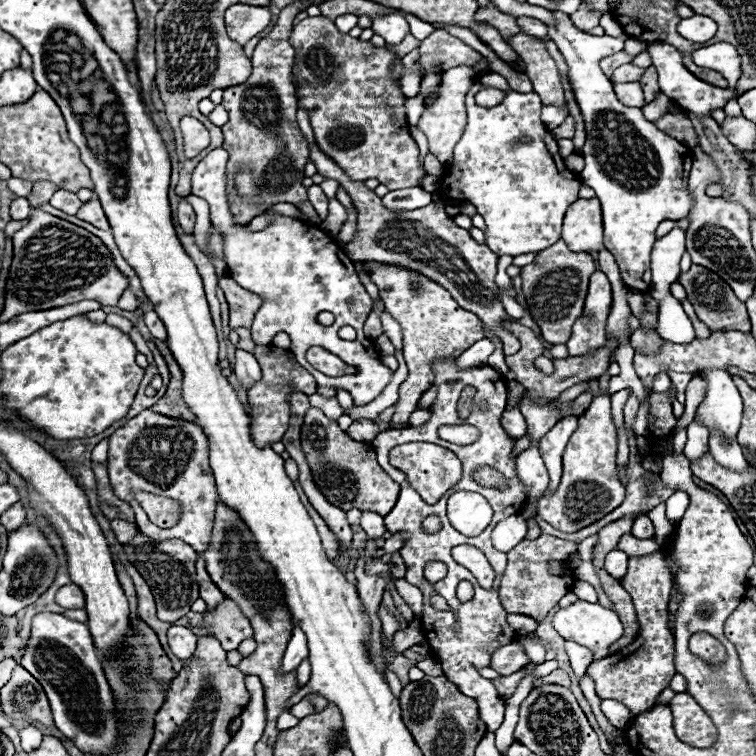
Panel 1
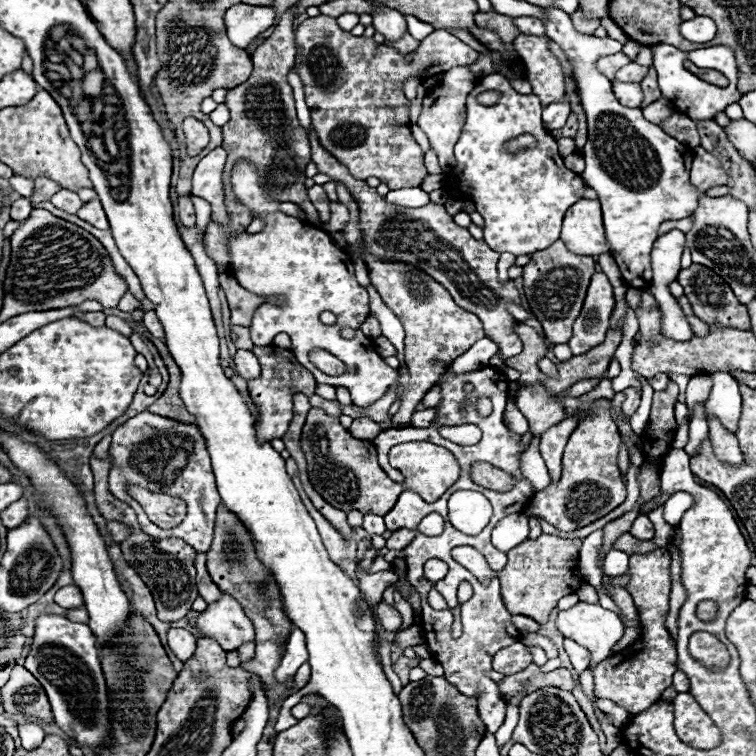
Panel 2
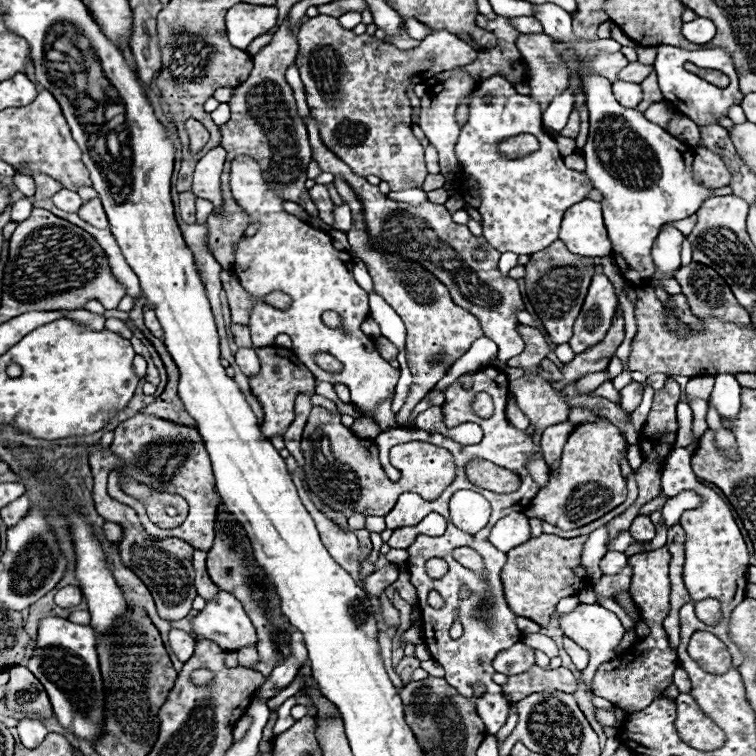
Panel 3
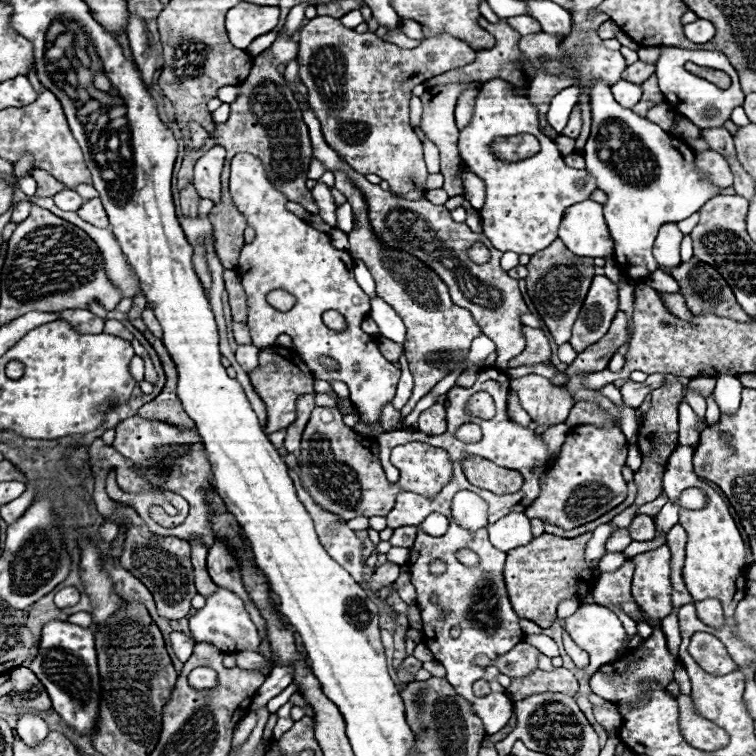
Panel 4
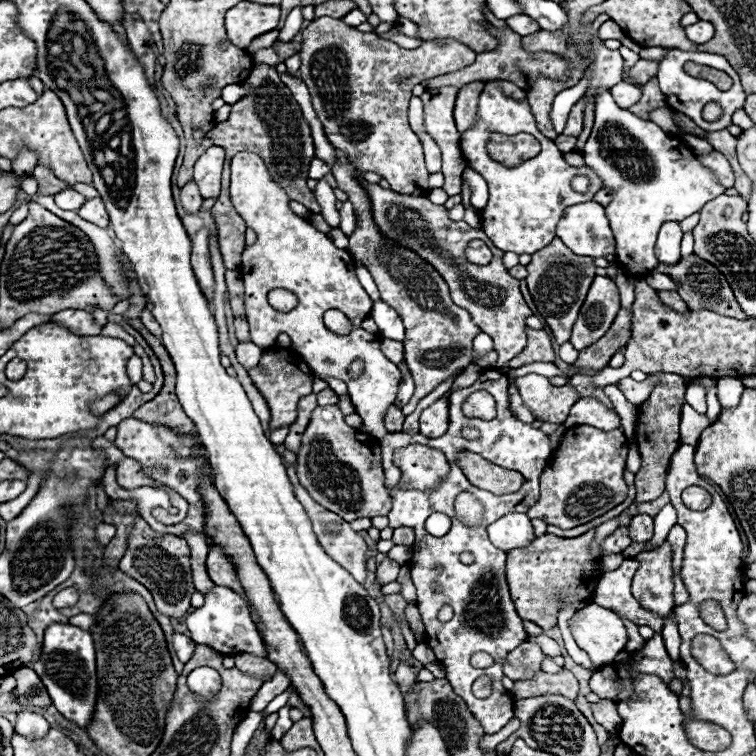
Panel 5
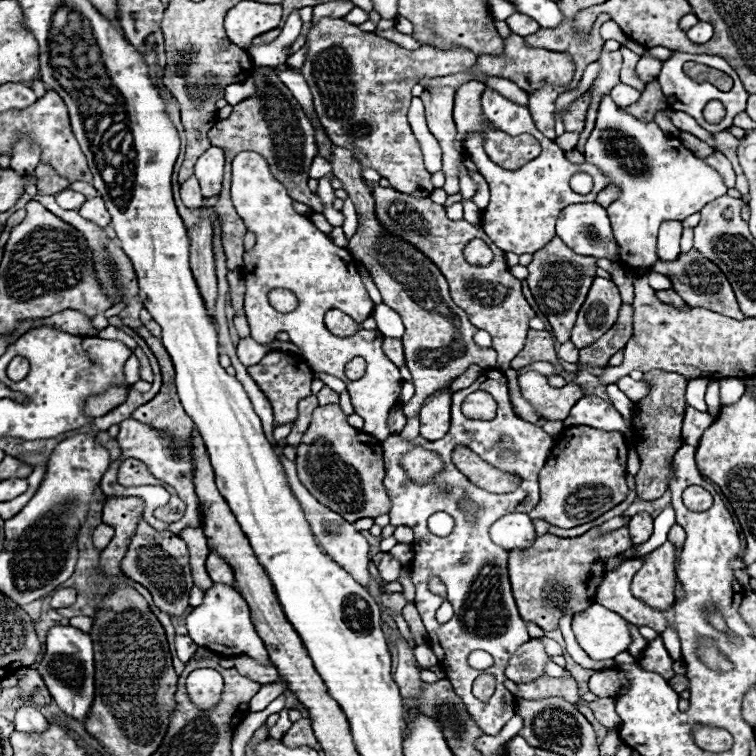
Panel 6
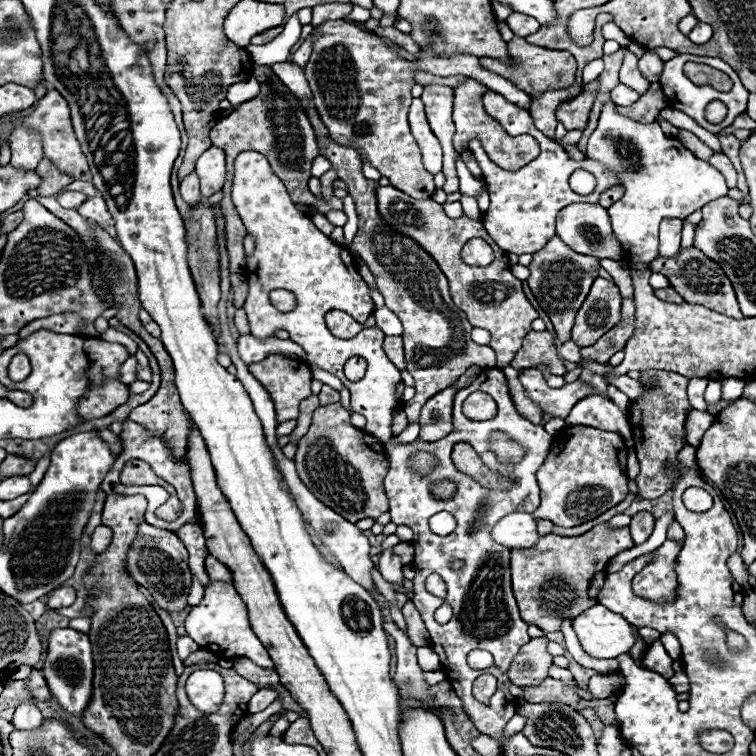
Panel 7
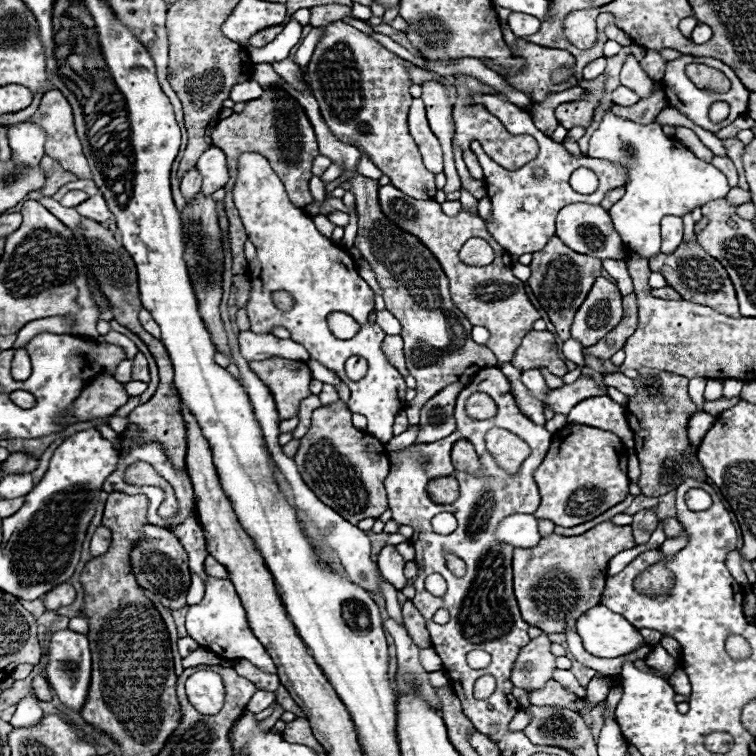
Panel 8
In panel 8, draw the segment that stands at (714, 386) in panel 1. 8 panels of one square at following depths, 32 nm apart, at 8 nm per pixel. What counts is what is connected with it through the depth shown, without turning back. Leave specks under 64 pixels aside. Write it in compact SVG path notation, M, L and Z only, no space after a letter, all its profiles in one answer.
M736 378L724 380L724 398L736 398L736 396L740 396L742 386L744 386L742 380L736 380Z

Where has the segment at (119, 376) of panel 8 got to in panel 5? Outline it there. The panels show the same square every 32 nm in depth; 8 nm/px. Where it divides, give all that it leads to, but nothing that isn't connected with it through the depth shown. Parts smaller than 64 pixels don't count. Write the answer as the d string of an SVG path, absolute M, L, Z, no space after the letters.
M132 356L128 360L128 376L132 382L140 382L142 380L142 360L138 356Z

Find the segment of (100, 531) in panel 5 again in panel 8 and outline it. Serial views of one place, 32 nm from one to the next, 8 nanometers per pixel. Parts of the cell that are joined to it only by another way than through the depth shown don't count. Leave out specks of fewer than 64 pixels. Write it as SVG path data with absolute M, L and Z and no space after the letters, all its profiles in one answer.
M98 526L96 532L94 532L94 536L92 536L90 554L92 554L92 556L102 556L102 554L108 550L108 546L110 546L110 536L112 536L112 532L110 532L108 528Z

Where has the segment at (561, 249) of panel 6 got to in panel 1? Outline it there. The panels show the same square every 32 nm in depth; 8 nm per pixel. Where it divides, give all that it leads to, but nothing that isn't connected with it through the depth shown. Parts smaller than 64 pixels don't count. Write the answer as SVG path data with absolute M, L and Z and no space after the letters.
M558 240L550 248L538 252L534 264L520 268L522 292L528 304L528 312L540 326L540 334L548 344L566 344L566 340L570 338L572 324L582 316L588 278L594 270L594 258L586 252L568 250L564 240Z

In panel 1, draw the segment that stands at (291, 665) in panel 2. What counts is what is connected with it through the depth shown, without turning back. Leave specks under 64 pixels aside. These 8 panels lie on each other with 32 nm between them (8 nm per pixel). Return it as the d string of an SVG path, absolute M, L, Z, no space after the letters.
M300 626L294 628L294 634L288 642L288 648L286 648L286 654L284 654L284 662L282 662L282 672L290 672L290 670L296 670L298 664L308 656L308 646L306 646L306 634Z

